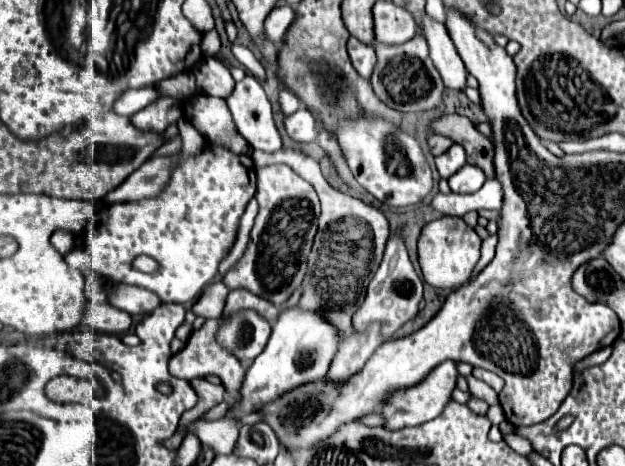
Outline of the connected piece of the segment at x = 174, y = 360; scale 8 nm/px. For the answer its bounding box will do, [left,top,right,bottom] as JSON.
[168,320,246,398]

